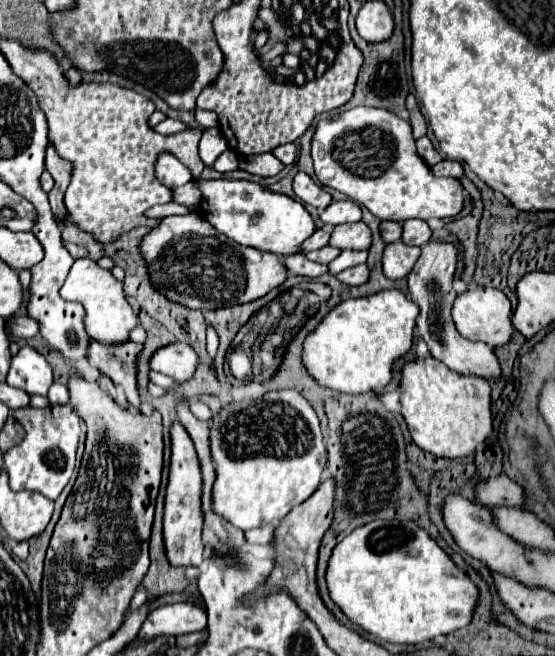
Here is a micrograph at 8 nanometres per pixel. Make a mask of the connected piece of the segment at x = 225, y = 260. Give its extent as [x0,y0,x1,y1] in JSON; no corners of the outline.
[141,213,287,309]

